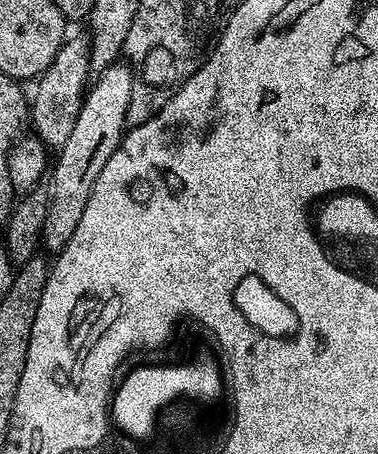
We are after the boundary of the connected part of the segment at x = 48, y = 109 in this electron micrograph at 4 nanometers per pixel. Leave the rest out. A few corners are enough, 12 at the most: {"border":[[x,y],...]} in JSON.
{"border":[[72,35],[29,100],[47,150],[65,146],[83,105],[88,37]]}

